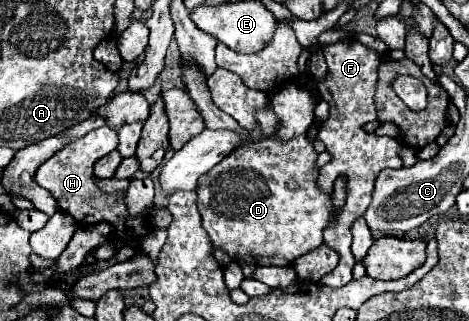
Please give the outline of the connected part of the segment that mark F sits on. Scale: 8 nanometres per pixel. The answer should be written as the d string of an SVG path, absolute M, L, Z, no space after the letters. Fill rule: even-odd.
M341 40L337 44L325 46L323 48L329 72L325 82L319 86L319 94L325 102L329 102L329 118L321 124L317 140L321 140L331 154L331 160L321 168L319 176L319 188L325 192L331 200L333 206L333 182L337 178L345 178L345 204L341 208L331 208L331 218L329 224L323 230L323 242L333 248L341 258L339 264L325 274L319 282L323 286L345 286L351 280L351 270L355 266L355 256L351 252L351 224L357 216L361 216L369 200L373 196L373 182L377 174L385 168L403 168L403 158L401 158L401 142L395 138L377 138L375 134L363 132L363 124L371 122L377 118L375 104L373 104L373 94L375 94L375 84L377 84L377 68L379 68L379 56L375 50L365 48L357 40Z

